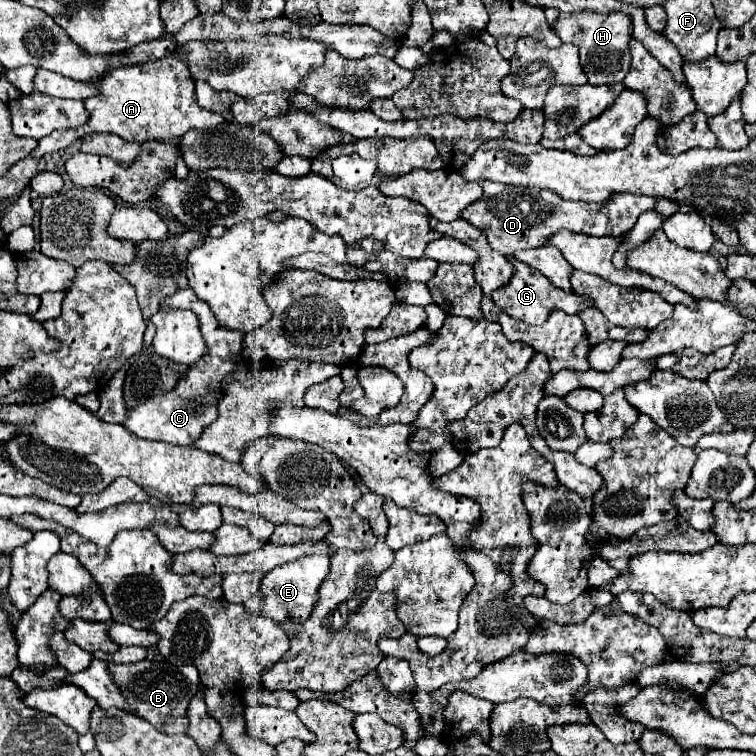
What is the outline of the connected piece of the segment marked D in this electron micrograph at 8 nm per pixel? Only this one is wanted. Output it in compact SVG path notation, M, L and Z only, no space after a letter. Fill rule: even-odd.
M483 182L483 198L465 208L461 216L485 232L493 250L509 258L519 250L541 248L553 232L563 228L589 236L625 236L635 226L637 218L653 208L655 198L635 196L629 192L617 192L617 196L611 196L605 204L593 204L561 200L561 196L545 188L517 188L497 182Z

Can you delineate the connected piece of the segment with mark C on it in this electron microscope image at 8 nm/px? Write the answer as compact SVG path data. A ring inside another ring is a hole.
M183 288L181 292L175 292L173 296L165 298L160 303L161 308L193 310L199 318L199 330L205 338L207 352L201 360L197 360L197 364L193 364L193 368L187 368L187 372L177 380L173 392L153 396L141 406L133 408L129 412L125 428L137 434L139 438L161 440L179 446L193 446L195 440L201 436L201 432L217 418L217 396L221 394L221 384L225 384L225 380L229 380L229 376L237 368L237 358L243 348L243 334L237 330L221 328L211 308L191 288Z

